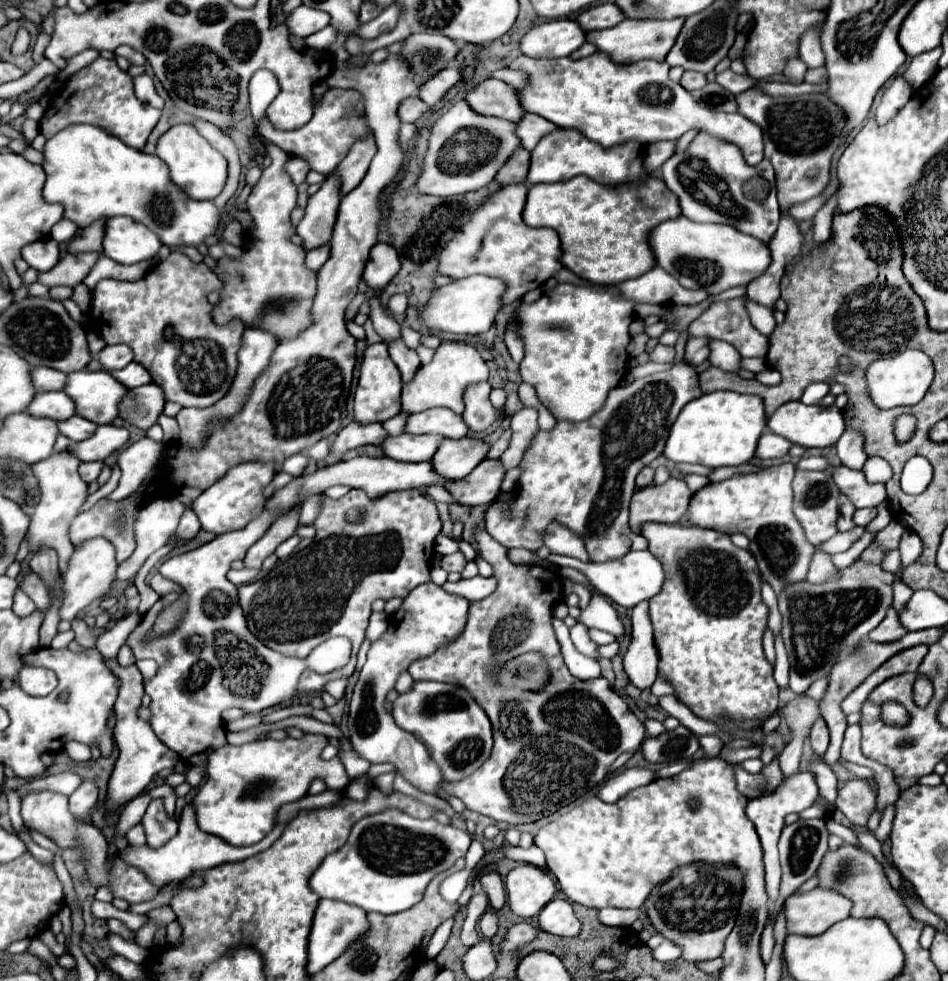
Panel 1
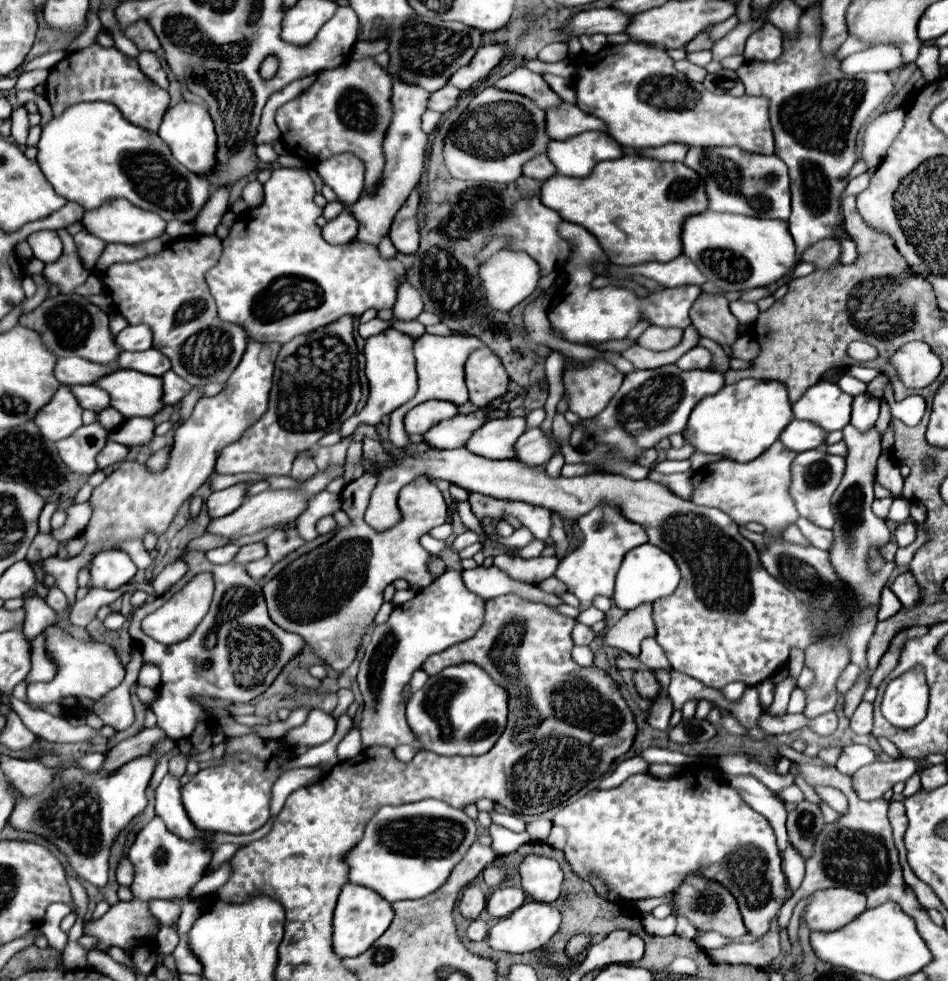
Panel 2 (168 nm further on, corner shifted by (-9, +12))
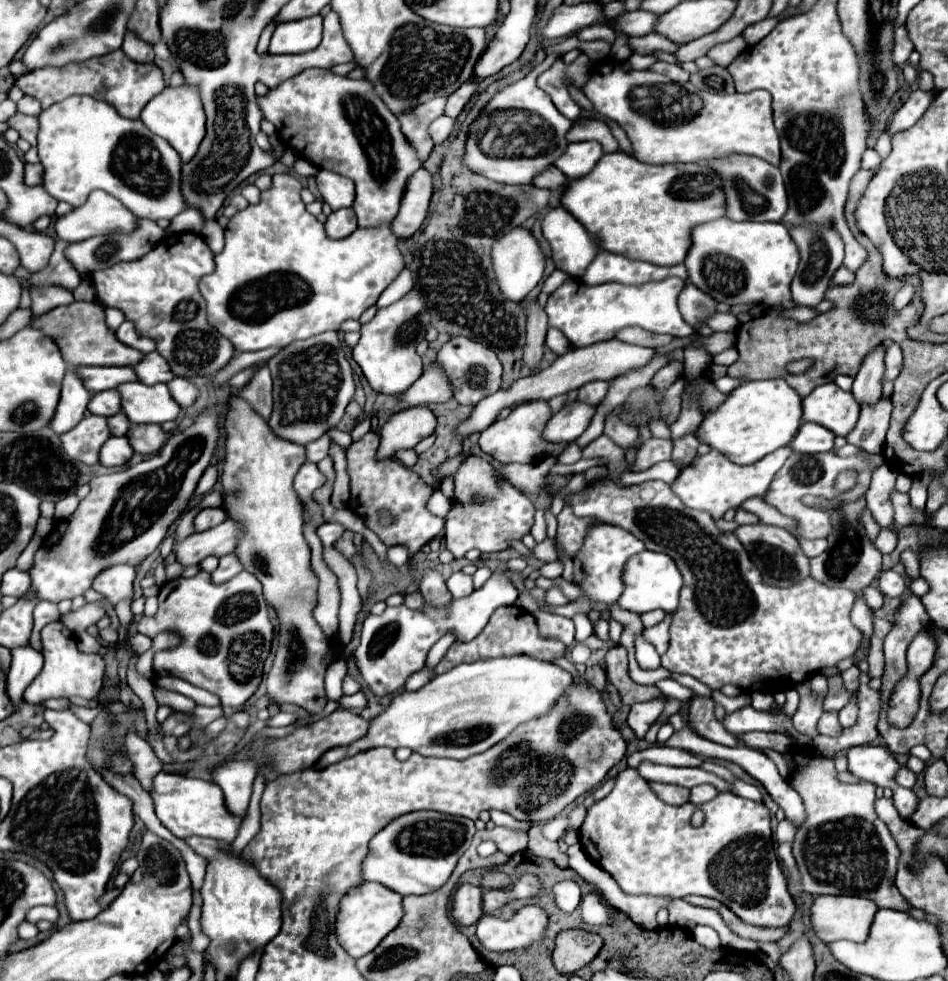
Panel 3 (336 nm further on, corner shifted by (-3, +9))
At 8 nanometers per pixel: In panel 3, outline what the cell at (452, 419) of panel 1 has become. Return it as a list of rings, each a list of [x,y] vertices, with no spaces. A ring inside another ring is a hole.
[[[410,407],[394,413],[380,431],[378,457],[394,457],[398,449],[414,447],[436,429],[436,417],[428,407]]]

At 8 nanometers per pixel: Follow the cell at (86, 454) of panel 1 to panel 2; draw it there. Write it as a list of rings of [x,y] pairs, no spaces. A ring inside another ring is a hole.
[[[128,418],[118,430],[110,432],[112,442],[120,442],[124,446],[142,446],[154,438],[156,424],[150,418]]]

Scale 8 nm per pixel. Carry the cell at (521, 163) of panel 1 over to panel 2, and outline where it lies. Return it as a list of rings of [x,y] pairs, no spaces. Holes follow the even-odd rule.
[[[536,156],[534,160],[530,160],[530,164],[524,166],[524,176],[530,176],[530,178],[536,178],[536,180],[548,180],[550,176],[556,174],[556,168],[554,164],[550,164],[548,156]]]

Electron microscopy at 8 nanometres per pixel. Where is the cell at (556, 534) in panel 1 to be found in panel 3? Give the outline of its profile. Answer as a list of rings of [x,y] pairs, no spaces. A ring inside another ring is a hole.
[[[468,457],[454,475],[454,505],[446,517],[446,549],[456,557],[464,557],[470,549],[482,553],[494,553],[508,547],[510,539],[520,539],[532,529],[534,505],[528,495],[512,489],[492,473],[492,465],[480,457]],[[474,495],[482,495],[484,501],[476,503]]]

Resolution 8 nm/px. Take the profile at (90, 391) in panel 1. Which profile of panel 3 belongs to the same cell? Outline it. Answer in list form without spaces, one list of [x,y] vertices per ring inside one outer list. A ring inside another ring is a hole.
[[[132,381],[118,385],[116,391],[122,399],[122,413],[130,423],[166,423],[174,421],[180,413],[166,383],[148,387],[140,381]]]

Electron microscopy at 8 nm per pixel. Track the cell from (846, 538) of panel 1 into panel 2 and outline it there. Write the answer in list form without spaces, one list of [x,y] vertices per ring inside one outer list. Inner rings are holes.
[[[798,518],[798,520],[796,520],[796,526],[800,528],[800,532],[804,534],[804,538],[806,538],[812,546],[816,546],[816,548],[820,548],[820,550],[828,550],[828,548],[832,546],[832,530],[818,528],[816,524],[812,524],[812,522],[806,520],[806,518]]]

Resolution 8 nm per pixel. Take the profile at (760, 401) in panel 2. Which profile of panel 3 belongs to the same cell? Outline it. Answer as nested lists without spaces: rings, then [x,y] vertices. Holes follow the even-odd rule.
[[[784,379],[746,381],[726,395],[724,403],[708,411],[696,429],[696,437],[728,457],[736,465],[752,465],[764,455],[790,443],[800,427],[802,399]]]

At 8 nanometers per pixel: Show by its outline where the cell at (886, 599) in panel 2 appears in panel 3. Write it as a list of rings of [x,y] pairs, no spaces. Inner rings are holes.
[[[876,587],[864,589],[864,597],[866,597],[866,603],[868,603],[874,611],[878,611],[880,607],[884,607],[884,595],[882,595]]]

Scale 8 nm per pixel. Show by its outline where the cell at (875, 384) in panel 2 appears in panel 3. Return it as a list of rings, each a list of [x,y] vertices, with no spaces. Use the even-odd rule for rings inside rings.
[[[892,343],[888,349],[886,349],[886,373],[884,373],[884,381],[894,381],[902,369],[902,351],[896,343]]]

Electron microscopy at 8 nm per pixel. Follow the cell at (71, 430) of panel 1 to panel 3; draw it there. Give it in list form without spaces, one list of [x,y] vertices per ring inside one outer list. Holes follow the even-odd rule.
[[[118,413],[118,415],[108,417],[110,435],[124,435],[124,433],[128,431],[128,425],[130,425],[130,421],[126,419],[126,415],[124,415],[124,413]]]

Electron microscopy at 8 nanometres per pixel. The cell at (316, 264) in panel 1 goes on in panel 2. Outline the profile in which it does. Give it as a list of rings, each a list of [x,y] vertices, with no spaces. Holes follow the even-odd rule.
[[[344,210],[344,212],[340,212],[340,216],[330,220],[322,228],[322,234],[324,234],[326,242],[330,242],[330,244],[352,242],[358,234],[358,220],[352,216],[350,210]]]

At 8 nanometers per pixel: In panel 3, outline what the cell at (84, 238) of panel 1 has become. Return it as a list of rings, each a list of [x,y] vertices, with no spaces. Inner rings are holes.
[[[56,241],[56,249],[50,257],[50,263],[46,269],[34,273],[26,283],[28,285],[64,285],[68,289],[76,289],[82,281],[80,273],[74,269],[74,265],[66,259],[64,251],[70,243],[66,241]]]

